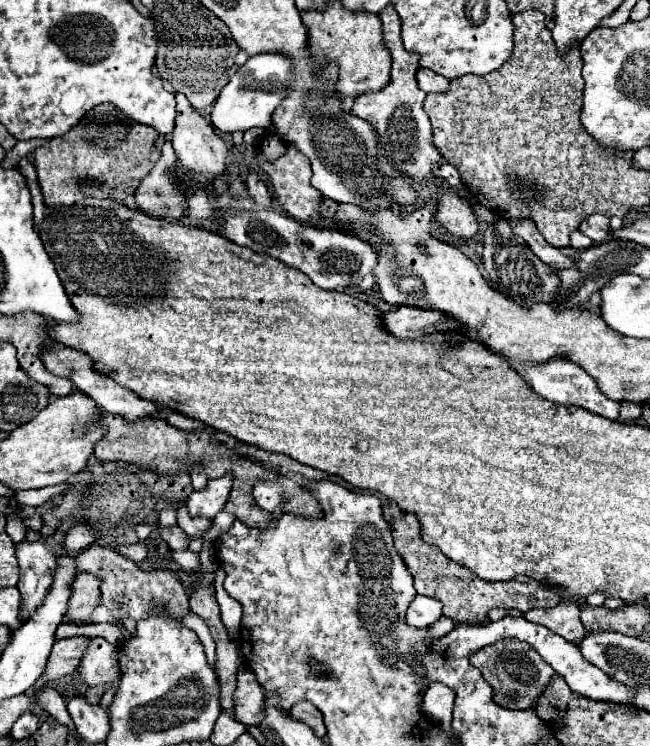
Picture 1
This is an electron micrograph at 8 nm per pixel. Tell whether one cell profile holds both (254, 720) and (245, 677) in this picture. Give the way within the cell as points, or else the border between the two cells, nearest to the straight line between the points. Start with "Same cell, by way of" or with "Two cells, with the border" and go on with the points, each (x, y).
Same cell, by way of (246, 714), (255, 691), (245, 687)

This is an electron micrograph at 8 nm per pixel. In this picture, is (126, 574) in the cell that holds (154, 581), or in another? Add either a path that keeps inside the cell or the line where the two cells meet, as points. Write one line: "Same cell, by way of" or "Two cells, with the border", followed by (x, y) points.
Same cell, by way of (154, 579)

